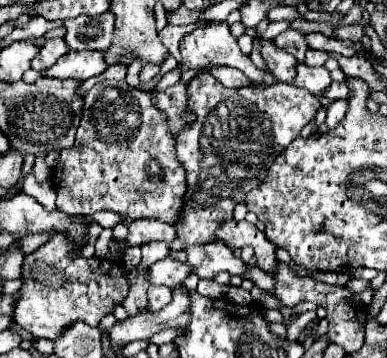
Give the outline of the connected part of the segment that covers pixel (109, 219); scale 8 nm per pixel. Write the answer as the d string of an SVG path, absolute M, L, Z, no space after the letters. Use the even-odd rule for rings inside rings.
M101 211L101 213L95 213L95 215L86 215L83 219L96 222L102 227L115 227L117 223L121 223L121 215L111 213L111 211Z

